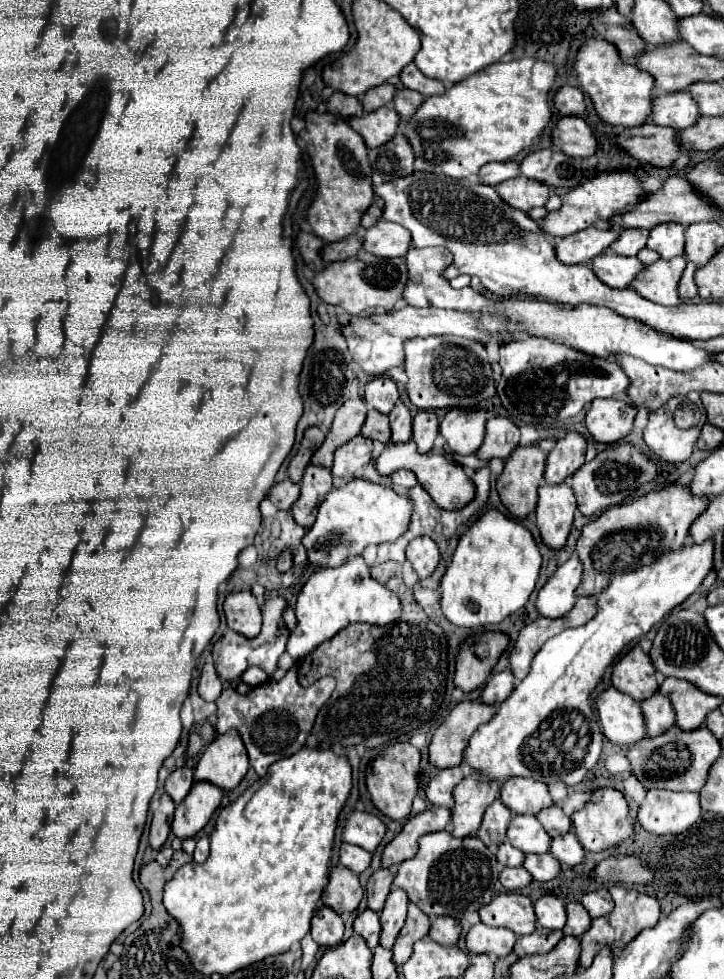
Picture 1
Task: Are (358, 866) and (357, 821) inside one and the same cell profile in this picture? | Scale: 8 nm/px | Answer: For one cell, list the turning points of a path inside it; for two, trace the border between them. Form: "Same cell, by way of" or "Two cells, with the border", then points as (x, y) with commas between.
Two cells, with the border (343, 842), (351, 845), (358, 845), (359, 847), (365, 849), (365, 851), (368, 851), (372, 854)

